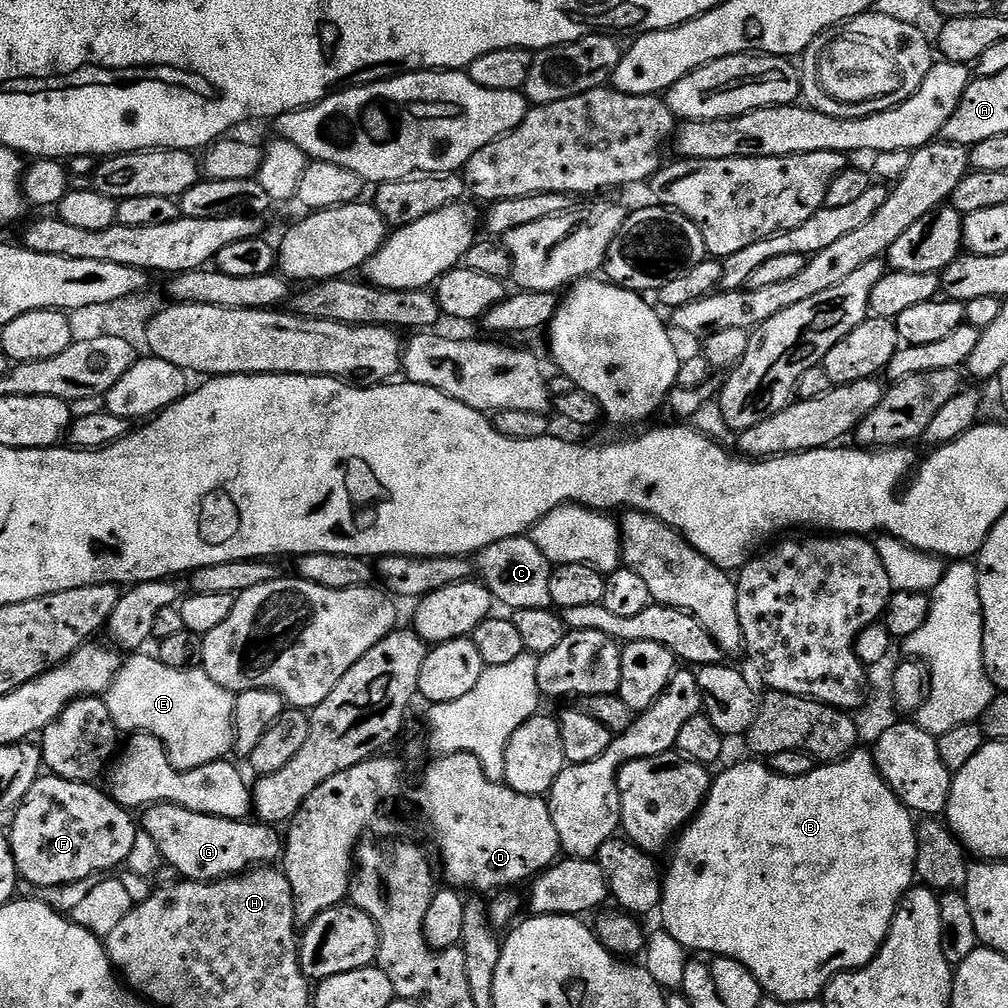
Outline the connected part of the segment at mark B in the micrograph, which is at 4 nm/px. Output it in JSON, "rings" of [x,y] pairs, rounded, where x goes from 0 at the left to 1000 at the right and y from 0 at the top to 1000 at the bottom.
{"rings":[[[847,744],[836,754],[828,756],[814,757],[807,766],[800,768],[796,772],[780,772],[768,768],[761,757],[750,756],[754,758],[730,758],[727,762],[722,762],[713,771],[712,769],[707,773],[705,782],[702,783],[702,791],[698,793],[698,799],[694,801],[693,806],[682,817],[682,819],[674,826],[673,832],[670,834],[671,846],[667,849],[667,854],[664,855],[663,861],[661,857],[661,864],[657,869],[657,876],[659,878],[659,886],[655,892],[655,899],[653,902],[653,909],[659,912],[657,921],[664,925],[665,928],[675,936],[680,942],[687,946],[698,946],[694,944],[703,944],[703,949],[709,950],[711,948],[723,948],[732,954],[736,954],[736,958],[740,958],[740,962],[744,962],[744,966],[748,966],[748,970],[752,970],[752,974],[758,979],[759,985],[765,991],[775,992],[776,994],[800,994],[801,992],[808,992],[816,989],[817,979],[823,975],[833,964],[843,964],[847,960],[858,960],[863,953],[869,949],[871,942],[877,937],[877,932],[881,929],[881,924],[885,918],[885,912],[889,906],[889,901],[893,898],[893,893],[897,886],[902,881],[906,880],[909,873],[909,817],[907,816],[907,810],[902,803],[898,802],[893,793],[881,783],[881,777],[873,771],[873,766],[869,763],[869,752],[864,745],[853,746],[854,744]]]}

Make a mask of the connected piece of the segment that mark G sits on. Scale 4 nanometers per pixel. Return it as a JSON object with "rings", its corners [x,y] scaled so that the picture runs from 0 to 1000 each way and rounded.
{"rings":[[[149,798],[142,803],[142,828],[152,833],[160,854],[168,857],[185,873],[223,873],[251,859],[274,855],[280,849],[280,829],[261,815],[225,813],[196,808],[176,798]]]}

